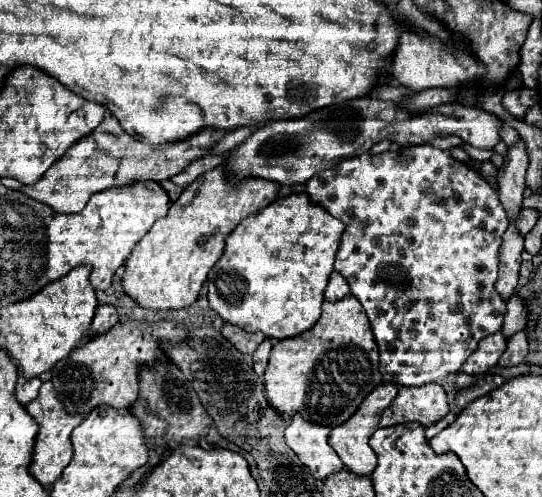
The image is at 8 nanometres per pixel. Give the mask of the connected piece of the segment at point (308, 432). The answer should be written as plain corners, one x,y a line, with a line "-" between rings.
294,414
290,426
286,428
286,444
296,452
300,462
312,472
314,478
324,480
344,468
340,456
328,442
330,426
314,424

